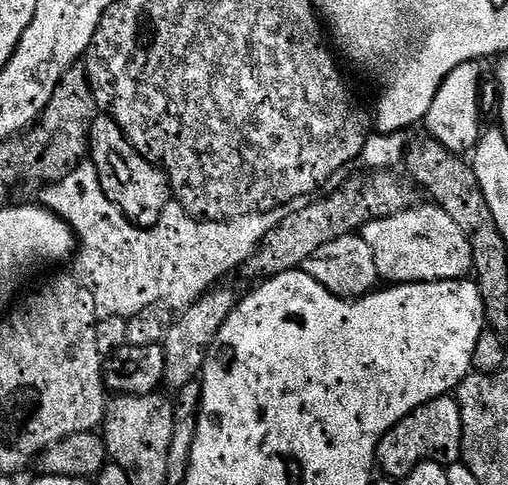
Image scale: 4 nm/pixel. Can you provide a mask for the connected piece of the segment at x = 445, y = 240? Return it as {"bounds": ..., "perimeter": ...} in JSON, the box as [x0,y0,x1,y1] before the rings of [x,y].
{"bounds":[359,202,473,284],"perimeter":[[[434,202],[372,221],[363,226],[359,234],[373,252],[380,277],[391,284],[458,281],[473,270],[473,250],[468,236],[446,210]]]}

